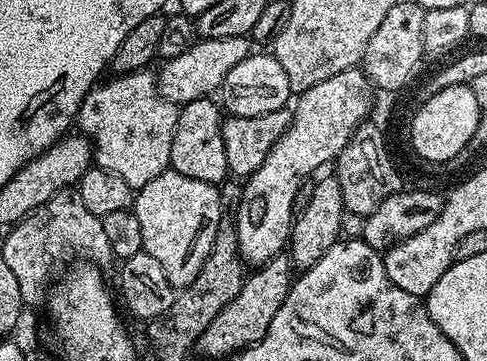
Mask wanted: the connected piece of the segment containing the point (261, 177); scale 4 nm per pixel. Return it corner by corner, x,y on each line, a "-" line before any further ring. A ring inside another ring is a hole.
355,68
336,72
336,76
328,76
328,80
320,80
320,84
312,84
312,88
297,95
298,102
293,103
292,124
284,136
276,140
254,174
245,179
246,187
238,202
238,253
247,263
261,264
283,253
290,241
290,228
296,217
294,201
298,198
302,178
308,177
317,166
325,162
333,163
337,159
356,128
365,122
370,110
376,106
374,94
375,87
367,78
365,70

